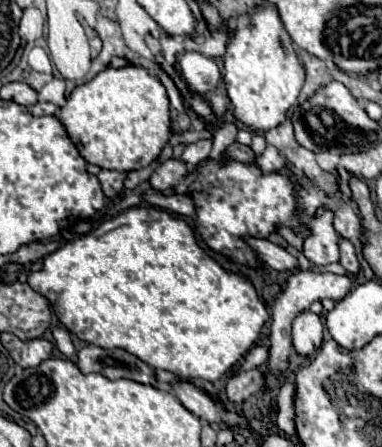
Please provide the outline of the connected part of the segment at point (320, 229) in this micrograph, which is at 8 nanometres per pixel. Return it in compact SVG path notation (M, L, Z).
M325 212L323 216L307 222L307 226L311 226L311 236L305 238L303 254L317 266L339 262L339 234L335 232L331 222L331 212Z

